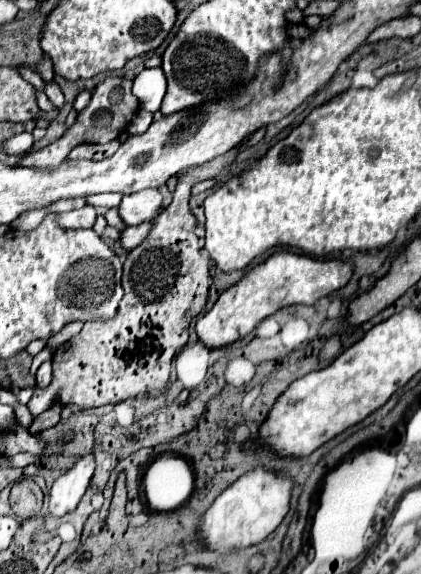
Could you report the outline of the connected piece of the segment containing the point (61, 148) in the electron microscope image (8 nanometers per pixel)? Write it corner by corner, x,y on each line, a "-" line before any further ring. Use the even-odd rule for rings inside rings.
108,77
104,79
92,93
92,99
90,103
78,113
78,119
76,123
58,139
54,141
52,145
40,149
40,151
28,151
18,163
16,167
34,167
34,169
44,169
44,167
58,167
60,163
66,161
68,153
82,145
82,143
88,143
88,145
94,145
94,143
108,143
112,139
116,139
126,127
128,123
132,121
132,117
136,115
140,107
140,101
132,95
132,79
128,77

